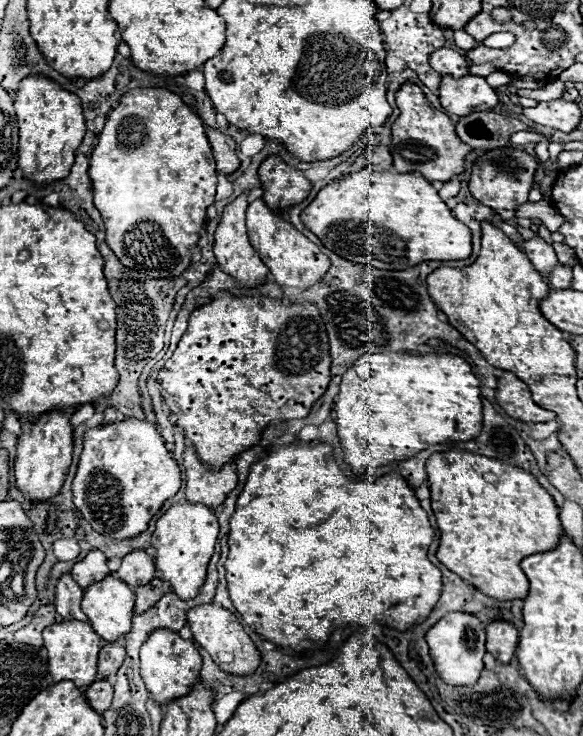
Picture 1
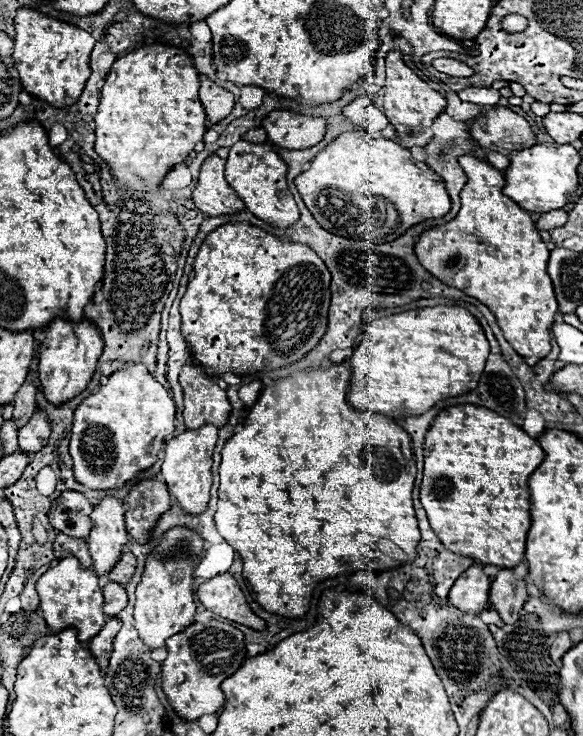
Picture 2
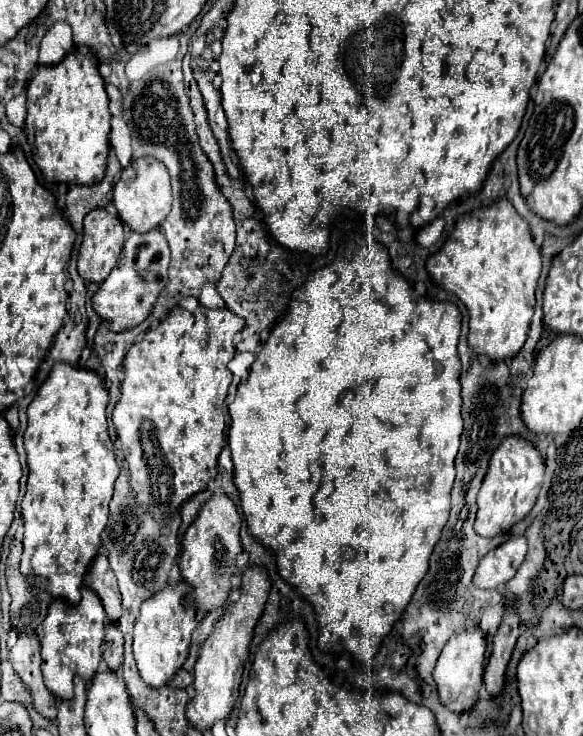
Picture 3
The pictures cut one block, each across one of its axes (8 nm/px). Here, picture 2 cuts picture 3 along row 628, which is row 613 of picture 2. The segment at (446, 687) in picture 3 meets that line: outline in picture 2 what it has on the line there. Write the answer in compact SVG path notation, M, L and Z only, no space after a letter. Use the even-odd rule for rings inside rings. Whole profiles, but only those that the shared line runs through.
M474 564L454 582L448 602L464 614L480 614L488 608L488 588L488 576L482 572L480 564Z

